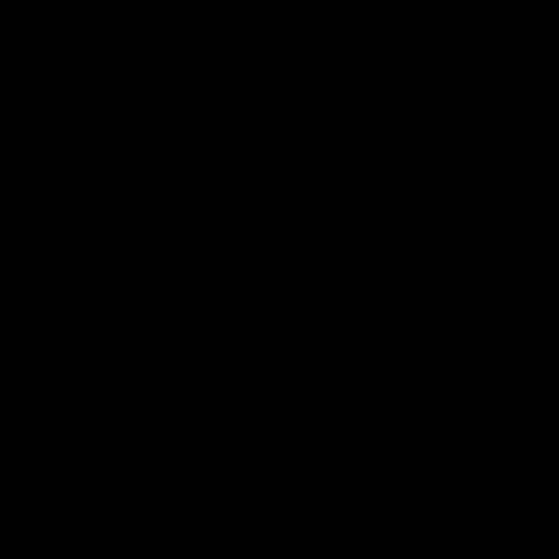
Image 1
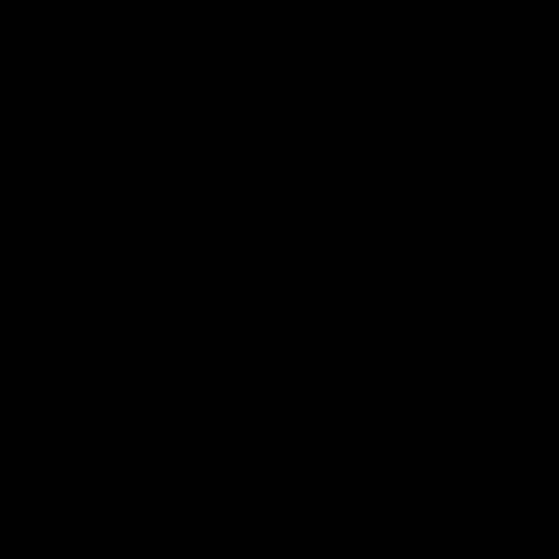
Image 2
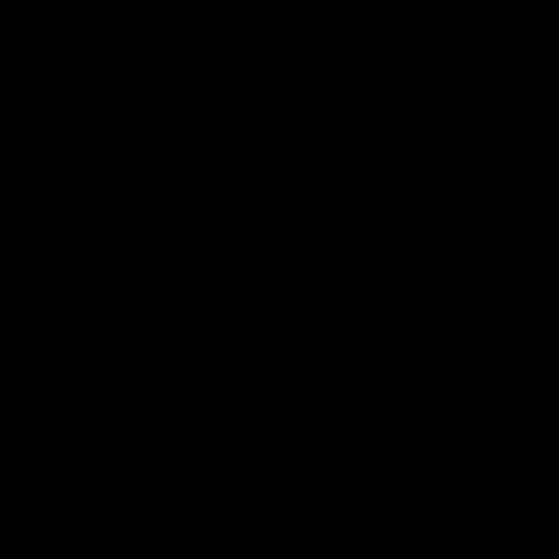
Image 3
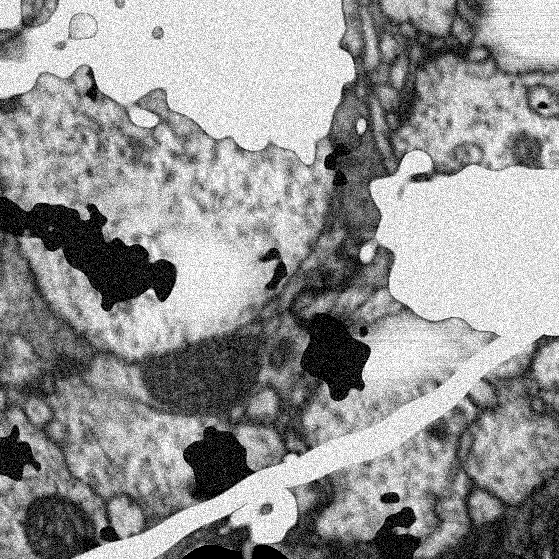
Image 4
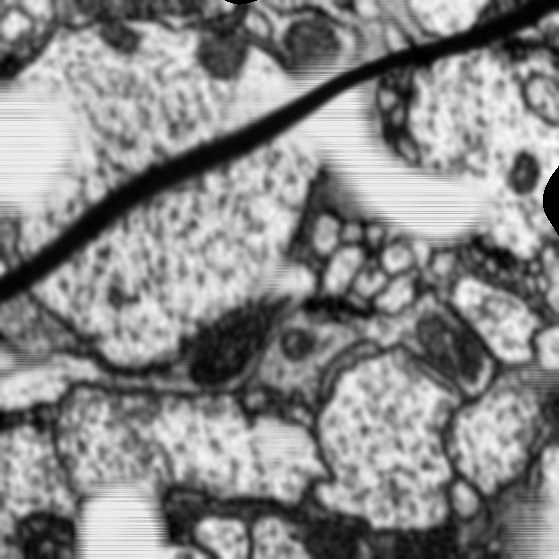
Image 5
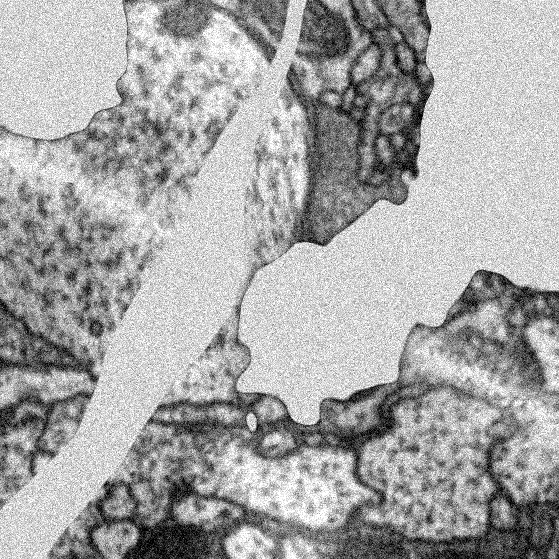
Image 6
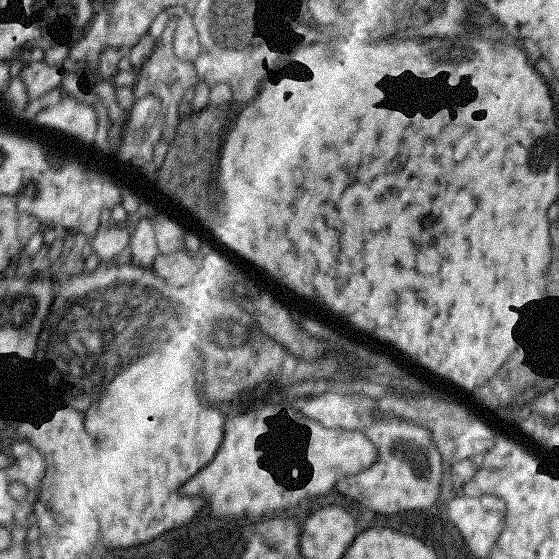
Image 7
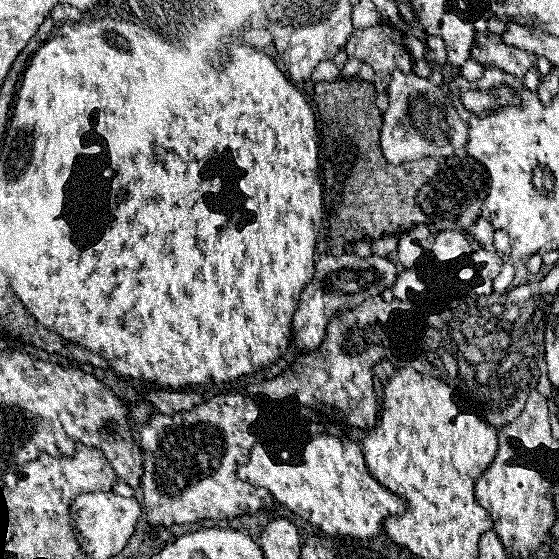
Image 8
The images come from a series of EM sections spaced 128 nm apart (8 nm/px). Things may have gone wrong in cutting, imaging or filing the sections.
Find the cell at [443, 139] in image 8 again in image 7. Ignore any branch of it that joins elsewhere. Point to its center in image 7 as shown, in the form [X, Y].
[142, 133]

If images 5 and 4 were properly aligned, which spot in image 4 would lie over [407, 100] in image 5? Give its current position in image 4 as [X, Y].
[412, 109]

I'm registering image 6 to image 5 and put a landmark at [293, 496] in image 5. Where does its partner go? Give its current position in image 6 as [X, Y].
[322, 513]

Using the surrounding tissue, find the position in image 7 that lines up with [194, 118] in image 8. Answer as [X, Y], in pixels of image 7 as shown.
[351, 145]

